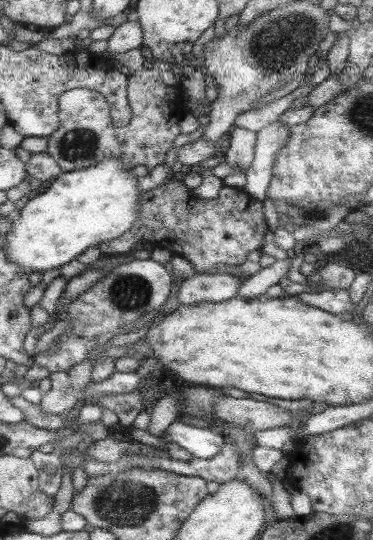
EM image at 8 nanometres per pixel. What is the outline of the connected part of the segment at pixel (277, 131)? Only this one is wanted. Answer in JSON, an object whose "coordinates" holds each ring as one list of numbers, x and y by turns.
{"coordinates":[[278,119,256,134,254,160,246,170,246,184,243,187,243,190,253,195,255,199,264,201,267,198,275,158,287,144,290,130,291,128,284,126]]}

